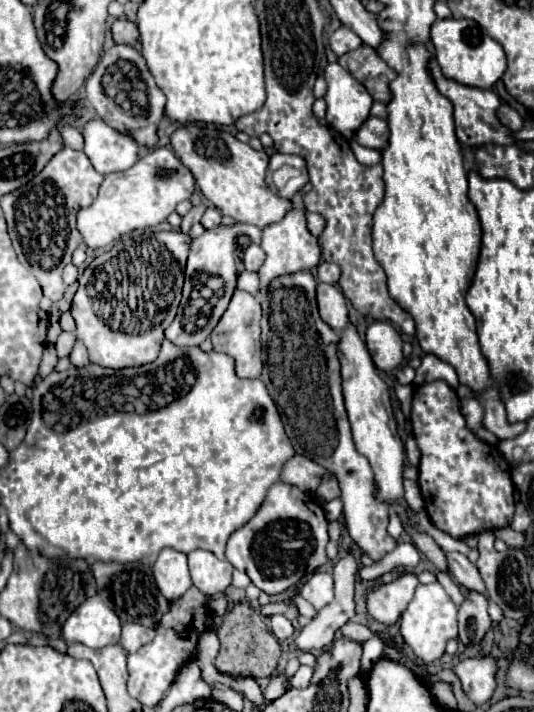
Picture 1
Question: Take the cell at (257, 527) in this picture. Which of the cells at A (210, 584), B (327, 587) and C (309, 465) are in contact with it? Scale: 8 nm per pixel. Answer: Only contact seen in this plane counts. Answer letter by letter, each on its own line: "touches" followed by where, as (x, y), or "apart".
A: touches (229, 561)
B: touches (309, 575)
C: touches (297, 487)

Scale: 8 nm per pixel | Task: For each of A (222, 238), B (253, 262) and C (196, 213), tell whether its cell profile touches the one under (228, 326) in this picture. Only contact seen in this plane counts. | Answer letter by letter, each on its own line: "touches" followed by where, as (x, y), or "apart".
A: touches (223, 313)
B: apart
C: apart

